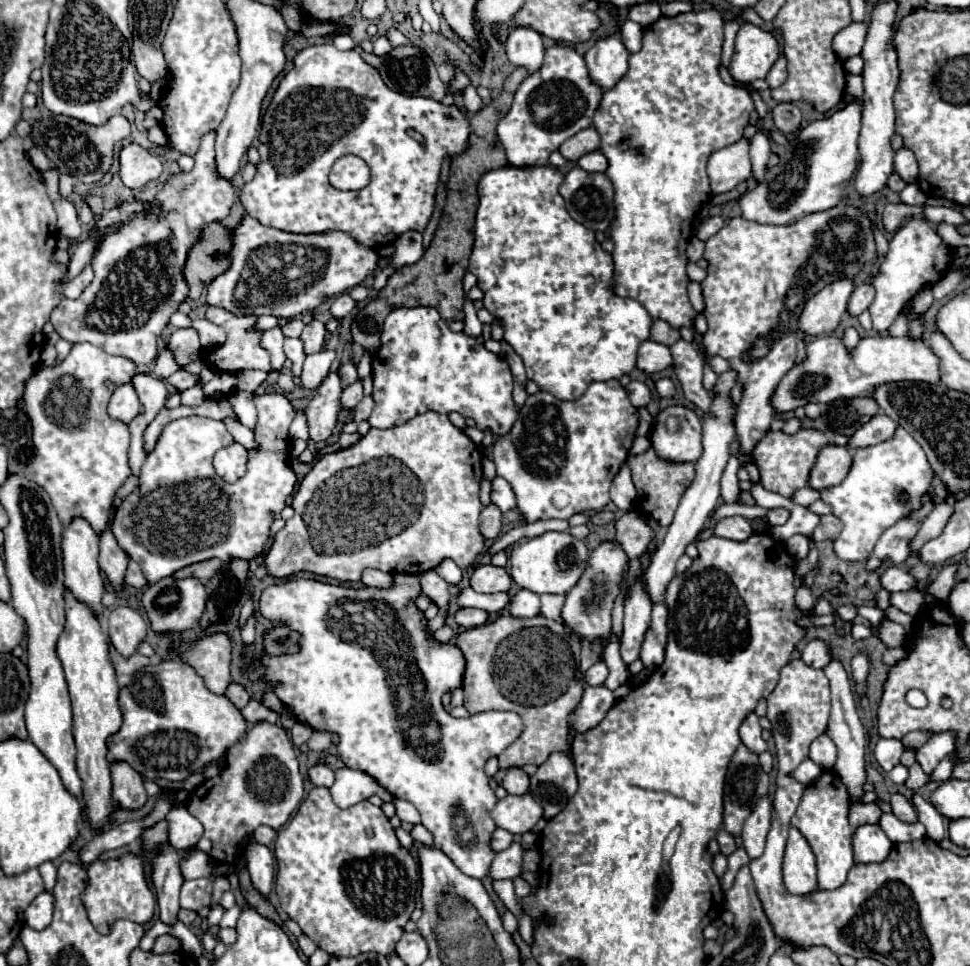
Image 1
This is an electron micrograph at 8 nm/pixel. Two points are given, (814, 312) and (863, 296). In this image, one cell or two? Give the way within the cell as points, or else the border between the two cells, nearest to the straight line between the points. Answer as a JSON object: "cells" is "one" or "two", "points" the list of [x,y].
{"cells":"two","points":[[847,311],[847,306],[851,294],[855,291],[856,285],[858,283]]}

